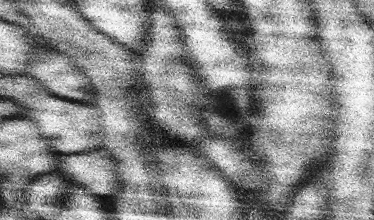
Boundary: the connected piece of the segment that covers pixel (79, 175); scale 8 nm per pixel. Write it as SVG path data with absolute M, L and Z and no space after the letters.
M100 148L90 152L73 154L58 153L58 171L72 175L70 179L82 183L88 193L110 195L120 189L119 175L116 175L116 161L108 149Z

